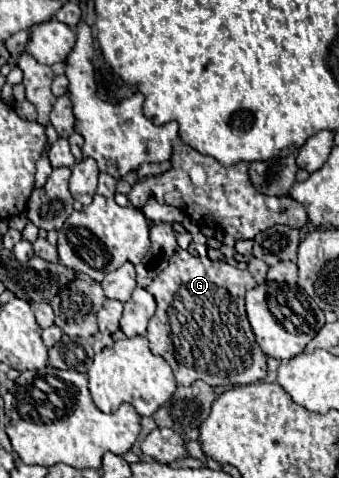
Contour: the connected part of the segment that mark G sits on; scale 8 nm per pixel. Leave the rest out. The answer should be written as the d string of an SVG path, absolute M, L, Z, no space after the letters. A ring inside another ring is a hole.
M188 250L174 252L168 268L160 272L146 290L156 298L156 314L148 324L150 350L162 356L174 370L174 378L180 386L190 386L196 380L204 380L210 386L246 386L266 378L266 354L258 346L250 322L246 318L244 294L254 288L256 282L248 270L234 268L222 260L210 260L208 256L192 256Z

